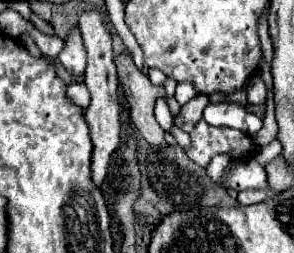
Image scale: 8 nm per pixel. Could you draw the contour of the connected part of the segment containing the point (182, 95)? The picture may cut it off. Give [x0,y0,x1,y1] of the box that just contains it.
[176,82,198,106]

